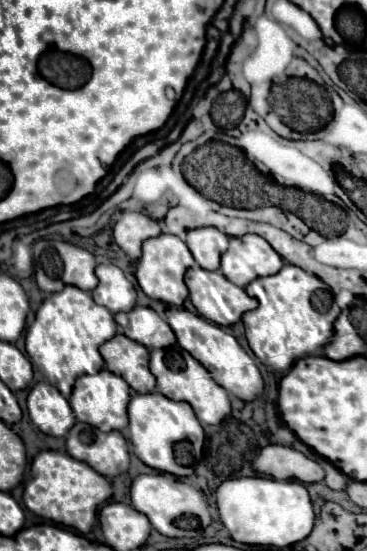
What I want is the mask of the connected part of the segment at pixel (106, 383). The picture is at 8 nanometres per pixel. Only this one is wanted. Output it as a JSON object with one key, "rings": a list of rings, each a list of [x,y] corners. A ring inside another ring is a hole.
{"rings":[[[101,370],[95,376],[79,376],[69,402],[71,402],[73,414],[79,422],[87,422],[103,432],[111,432],[111,430],[123,430],[127,426],[129,398],[131,398],[129,384],[121,376],[117,376],[109,370]]]}

